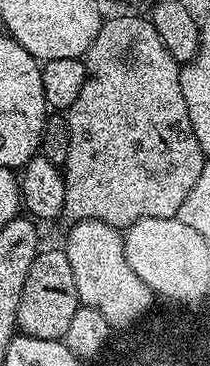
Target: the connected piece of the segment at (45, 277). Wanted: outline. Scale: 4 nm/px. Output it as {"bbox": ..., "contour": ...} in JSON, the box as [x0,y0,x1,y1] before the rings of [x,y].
{"bbox":[17,246,78,340],"contour":[[[60,246],[50,251],[38,250],[35,261],[31,261],[31,270],[27,272],[27,281],[23,281],[23,293],[19,297],[17,327],[20,334],[64,340],[78,306],[75,273],[71,273],[71,261],[67,261],[65,250]]]}

